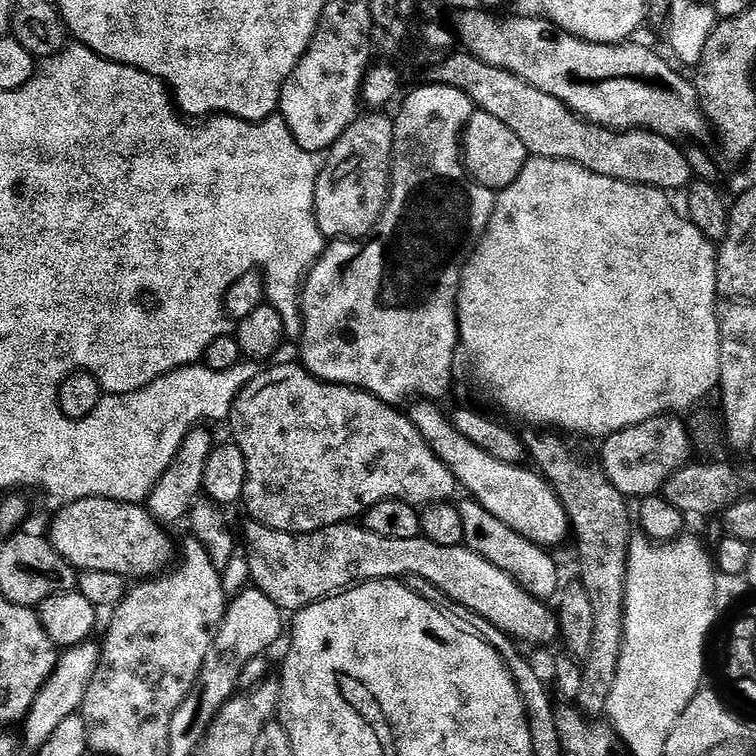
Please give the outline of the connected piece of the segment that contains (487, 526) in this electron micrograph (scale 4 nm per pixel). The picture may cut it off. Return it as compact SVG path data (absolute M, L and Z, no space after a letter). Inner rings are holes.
M464 498L464 501L459 501L458 507L464 523L464 544L467 548L494 562L498 570L510 574L510 578L517 580L531 596L548 602L552 595L553 599L561 591L560 568L549 549L522 538L522 534L510 530L506 522L498 522L498 518L494 518L494 514L490 514L490 510L486 510L477 500Z

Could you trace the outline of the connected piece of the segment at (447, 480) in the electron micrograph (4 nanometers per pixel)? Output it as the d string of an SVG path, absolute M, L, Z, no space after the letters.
M280 362L277 368L261 371L259 376L254 377L238 394L234 402L230 419L232 419L231 439L246 454L246 486L244 487L243 507L248 507L248 516L257 520L260 524L270 526L275 532L317 532L326 526L343 524L355 521L363 517L378 502L383 500L401 500L407 504L417 506L427 506L429 504L443 504L453 499L452 495L458 492L458 485L454 474L441 460L436 457L434 450L422 438L422 434L412 425L411 419L407 415L400 413L399 407L383 404L379 398L362 392L359 388L347 388L341 384L328 384L324 380L319 380L314 374L310 374L308 369L300 362Z

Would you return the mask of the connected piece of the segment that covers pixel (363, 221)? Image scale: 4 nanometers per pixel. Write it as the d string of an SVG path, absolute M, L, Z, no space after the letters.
M372 110L369 116L365 114L357 115L356 121L348 127L342 134L342 138L338 138L338 142L330 149L328 161L323 161L320 168L320 176L316 180L316 221L318 222L318 230L329 241L334 240L351 240L353 242L363 241L365 238L371 236L372 231L376 229L377 222L382 218L384 207L388 204L388 193L392 187L392 151L394 150L394 126L396 125L395 119L391 115L383 116L383 111Z

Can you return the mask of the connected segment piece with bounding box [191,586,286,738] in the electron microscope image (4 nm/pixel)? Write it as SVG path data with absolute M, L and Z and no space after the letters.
M249 586L231 597L224 620L210 646L210 654L206 654L206 662L202 662L200 677L192 690L191 699L196 700L197 737L206 736L217 714L234 696L242 678L242 670L246 670L246 662L265 655L269 651L267 648L272 648L279 642L283 632L285 635L285 613L255 586Z

